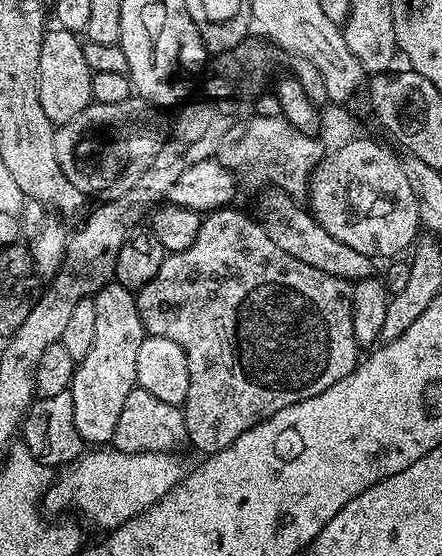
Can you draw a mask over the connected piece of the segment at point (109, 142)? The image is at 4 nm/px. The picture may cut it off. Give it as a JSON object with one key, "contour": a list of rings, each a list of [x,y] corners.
{"contour":[[[132,96],[129,100],[121,100],[121,104],[97,104],[83,109],[73,120],[69,120],[63,126],[58,127],[55,132],[55,147],[57,148],[57,164],[61,164],[61,172],[69,176],[69,184],[77,188],[84,196],[100,194],[103,200],[114,200],[125,196],[133,184],[153,164],[157,152],[161,152],[165,141],[165,124],[158,109],[151,103],[143,101],[138,96]]]}

